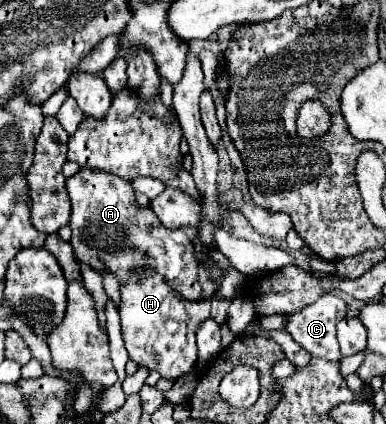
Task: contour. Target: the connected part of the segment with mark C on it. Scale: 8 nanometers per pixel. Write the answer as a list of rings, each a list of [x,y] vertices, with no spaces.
[[[323,294],[317,302],[289,316],[287,332],[313,358],[341,360],[337,346],[337,322],[347,316],[347,304],[331,294]]]

